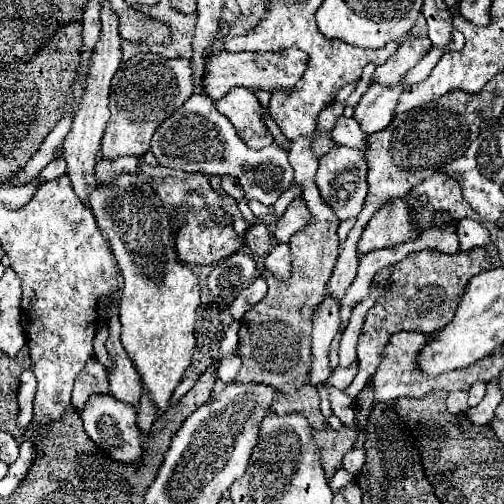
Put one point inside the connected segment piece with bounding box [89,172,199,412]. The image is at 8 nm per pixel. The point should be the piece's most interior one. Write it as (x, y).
(160, 297)

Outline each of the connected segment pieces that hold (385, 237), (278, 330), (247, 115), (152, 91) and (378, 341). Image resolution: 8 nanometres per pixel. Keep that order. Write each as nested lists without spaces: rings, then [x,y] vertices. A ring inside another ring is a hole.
[[[395,198],[395,202],[387,202],[387,206],[383,206],[383,210],[379,210],[379,214],[375,214],[369,224],[363,230],[363,236],[359,240],[359,254],[367,254],[371,250],[377,248],[391,248],[399,242],[407,242],[407,240],[415,240],[423,234],[423,230],[419,228],[417,220],[415,220],[415,210],[407,204],[405,198]]]
[[[295,138],[291,142],[291,150],[289,150],[289,162],[295,170],[295,182],[303,188],[303,198],[313,214],[313,222],[303,230],[297,232],[291,242],[291,264],[293,264],[293,274],[287,282],[281,282],[277,278],[273,278],[269,272],[263,272],[263,278],[269,284],[269,292],[267,296],[255,304],[243,318],[241,318],[241,330],[239,330],[239,356],[243,360],[243,366],[237,374],[237,382],[263,382],[263,384],[271,384],[275,388],[279,388],[283,392],[283,398],[275,402],[273,410],[279,416],[285,414],[303,414],[313,430],[325,430],[329,428],[327,418],[321,414],[319,410],[319,388],[315,384],[309,382],[309,370],[311,370],[311,314],[313,308],[327,296],[327,282],[333,274],[333,266],[335,260],[339,256],[339,238],[337,238],[337,226],[339,220],[335,218],[333,210],[323,202],[317,186],[315,186],[315,172],[319,166],[319,160],[313,156],[311,146],[309,146],[309,138]]]
[[[233,88],[225,98],[215,102],[217,110],[225,114],[235,126],[239,138],[249,148],[265,148],[273,142],[271,132],[263,122],[263,108],[257,96],[247,88]]]
[[[125,42],[123,44],[123,60],[121,66],[111,82],[111,94],[109,94],[109,110],[111,118],[107,122],[105,134],[101,138],[101,158],[103,160],[115,160],[121,156],[143,156],[149,150],[151,136],[155,130],[179,108],[183,102],[193,94],[193,70],[191,62],[181,58],[181,60],[169,60],[161,58],[159,54],[151,52],[139,52],[135,44]]]
[[[427,248],[409,254],[405,260],[397,262],[389,278],[391,290],[365,316],[365,324],[357,342],[358,372],[345,392],[349,396],[357,396],[359,390],[363,390],[363,386],[375,372],[383,348],[391,338],[391,334],[401,330],[433,334],[435,330],[445,326],[445,322],[453,318],[459,296],[463,294],[463,288],[467,286],[469,278],[489,268],[491,268],[491,260],[485,248],[473,248],[461,254],[445,254],[435,248]]]

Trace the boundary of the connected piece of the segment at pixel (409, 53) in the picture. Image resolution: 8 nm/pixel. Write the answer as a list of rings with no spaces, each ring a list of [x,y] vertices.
[[[427,36],[401,42],[397,52],[391,54],[385,64],[377,66],[377,70],[373,72],[373,82],[379,82],[383,86],[395,86],[401,76],[411,70],[419,62],[419,58],[423,58],[423,54],[427,54],[427,50],[431,50],[431,40]]]

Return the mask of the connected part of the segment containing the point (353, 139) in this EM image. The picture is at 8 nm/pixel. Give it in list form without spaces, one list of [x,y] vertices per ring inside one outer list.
[[[345,116],[337,118],[337,124],[335,124],[335,130],[331,132],[331,136],[337,144],[359,148],[359,150],[365,146],[365,138],[367,138],[355,120],[345,118]]]

